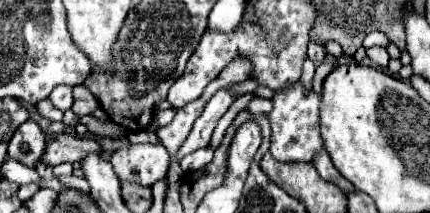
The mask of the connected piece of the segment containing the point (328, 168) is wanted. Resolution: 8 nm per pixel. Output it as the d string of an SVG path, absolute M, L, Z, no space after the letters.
M322 149L322 151L318 151L318 155L314 157L314 163L312 163L314 167L316 167L316 171L324 177L324 179L330 179L330 183L336 183L344 193L346 191L352 191L354 187L336 171L336 167L332 165L332 161L330 161L330 157L328 157L328 153L326 153L326 149Z

